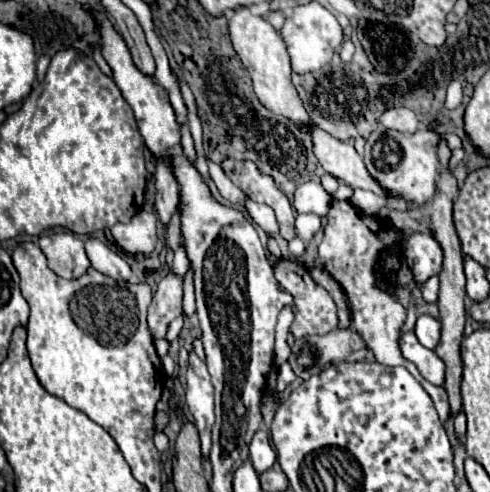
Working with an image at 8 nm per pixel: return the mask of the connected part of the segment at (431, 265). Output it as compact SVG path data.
M430 234L408 236L404 240L404 256L414 274L414 282L424 284L428 278L440 274L442 252Z

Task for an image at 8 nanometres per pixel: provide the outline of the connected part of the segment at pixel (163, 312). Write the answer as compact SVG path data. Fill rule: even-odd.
M168 272L166 278L158 282L148 308L148 328L152 340L164 338L168 324L178 316L182 316L182 278L174 272Z

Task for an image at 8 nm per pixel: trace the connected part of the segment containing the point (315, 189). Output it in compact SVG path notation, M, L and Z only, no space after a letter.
M314 180L300 184L292 200L292 206L296 208L298 214L316 214L320 218L328 214L330 204L332 204L332 196L322 188L322 184Z

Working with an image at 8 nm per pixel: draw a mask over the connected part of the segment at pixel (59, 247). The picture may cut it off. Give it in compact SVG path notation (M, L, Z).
M69 230L41 235L38 246L60 278L80 278L90 268L84 240Z

